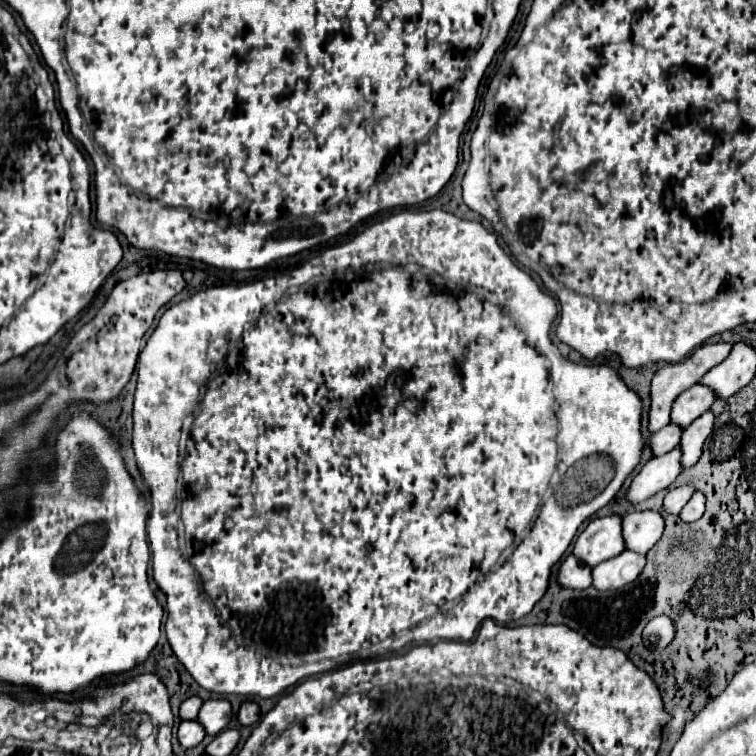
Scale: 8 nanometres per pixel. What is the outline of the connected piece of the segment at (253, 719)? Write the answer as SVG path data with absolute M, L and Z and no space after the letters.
M244 702L238 710L238 722L240 726L252 726L260 720L260 708L256 702Z

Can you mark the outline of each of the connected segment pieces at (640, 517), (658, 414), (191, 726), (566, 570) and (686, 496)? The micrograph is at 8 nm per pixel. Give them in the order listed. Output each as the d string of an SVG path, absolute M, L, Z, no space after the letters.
M630 512L622 518L622 536L628 550L646 554L662 536L664 520L658 512Z
M722 342L704 344L704 346L696 348L686 360L676 362L676 364L666 364L654 374L652 386L650 386L650 412L648 412L648 430L650 432L656 432L656 430L664 428L670 422L670 406L676 400L676 396L680 392L684 392L686 388L694 386L712 366L720 364L730 354L730 348L732 348L732 344L722 344Z
M182 720L180 728L178 728L178 742L184 748L194 748L204 740L206 732L204 728L196 722L196 720Z
M570 554L558 568L558 584L562 588L570 588L570 590L584 590L592 584L590 572L592 570L586 564L582 564L580 560L576 560Z
M680 486L680 488L670 490L670 492L664 496L664 502L662 502L664 510L666 510L668 514L678 516L678 514L680 514L680 510L682 510L682 506L690 500L692 492L694 492L694 488L692 488L692 486Z

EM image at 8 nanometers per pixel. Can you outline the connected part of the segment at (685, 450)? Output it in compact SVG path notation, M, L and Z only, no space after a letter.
M706 412L700 418L696 418L688 428L684 428L684 434L680 436L680 464L682 468L690 468L698 462L700 454L702 454L702 444L708 438L708 434L712 432L714 426L714 414Z

